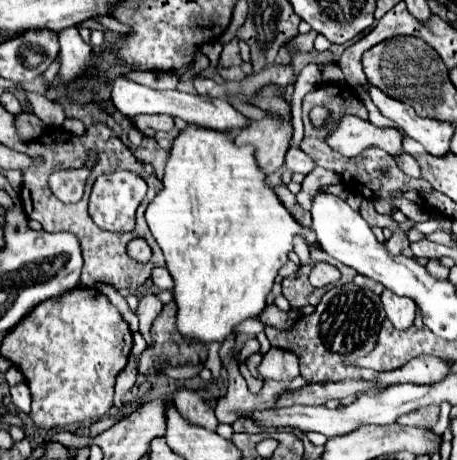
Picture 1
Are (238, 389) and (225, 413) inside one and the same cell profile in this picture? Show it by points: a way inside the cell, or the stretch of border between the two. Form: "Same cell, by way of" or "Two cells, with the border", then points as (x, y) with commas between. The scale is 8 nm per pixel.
Same cell, by way of (233, 402)

